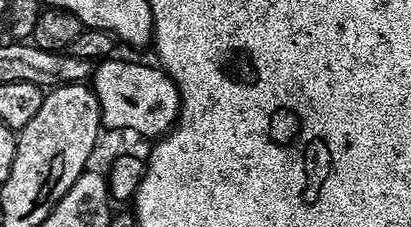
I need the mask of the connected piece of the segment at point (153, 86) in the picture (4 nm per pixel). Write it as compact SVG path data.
M107 58L97 65L92 87L100 102L102 123L118 132L135 132L149 142L170 135L182 112L182 95L176 82L161 67L125 64L119 58Z

